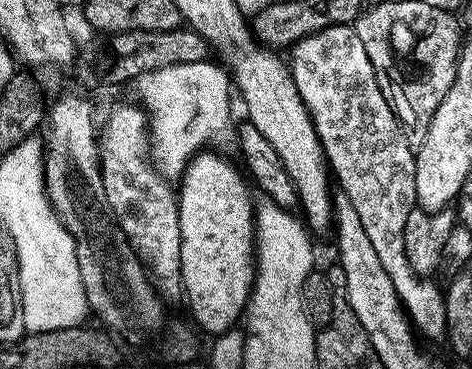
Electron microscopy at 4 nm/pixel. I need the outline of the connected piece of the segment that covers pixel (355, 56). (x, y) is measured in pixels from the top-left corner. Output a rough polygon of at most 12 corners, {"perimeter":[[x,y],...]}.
{"perimeter":[[357,28],[289,50],[329,172],[409,317],[446,298],[404,255],[416,153]]}

